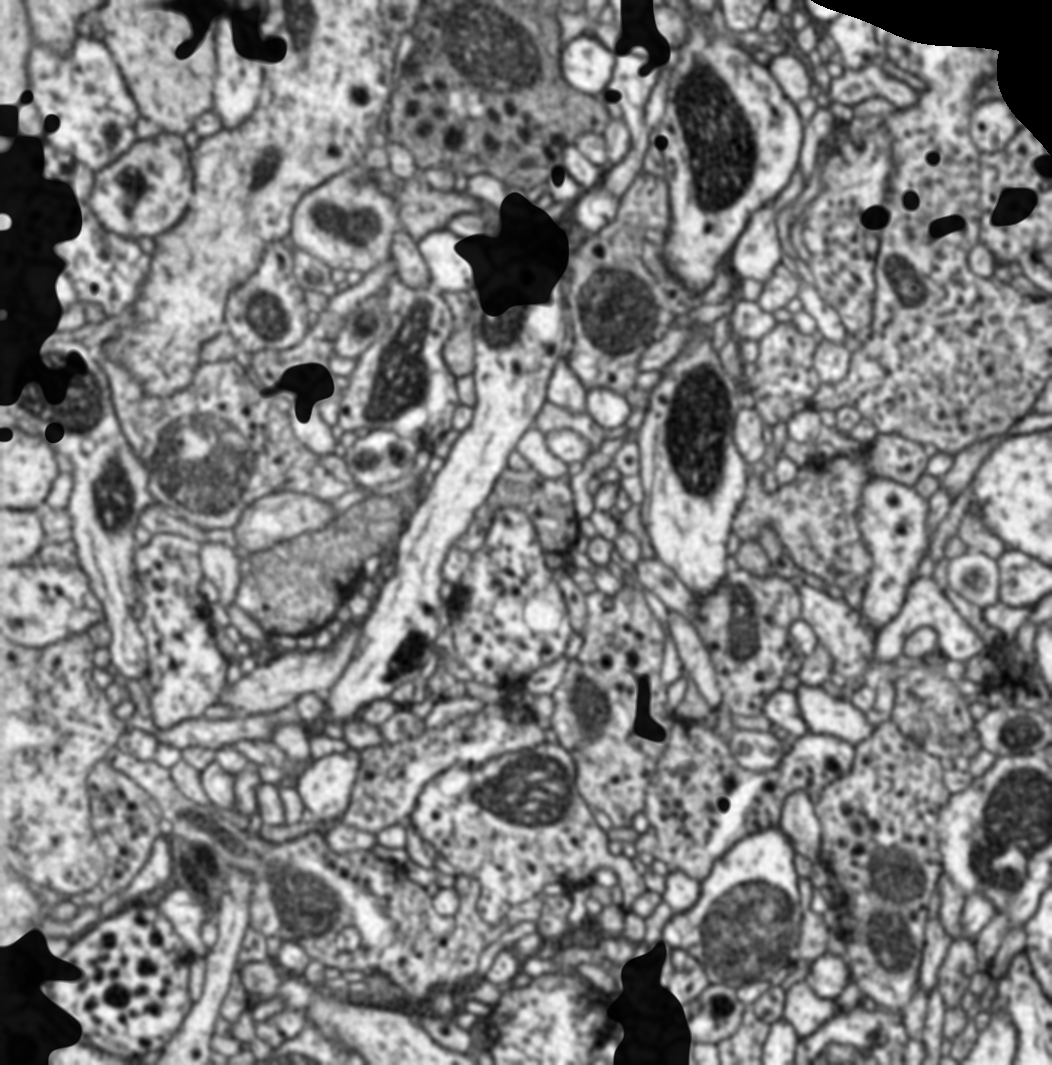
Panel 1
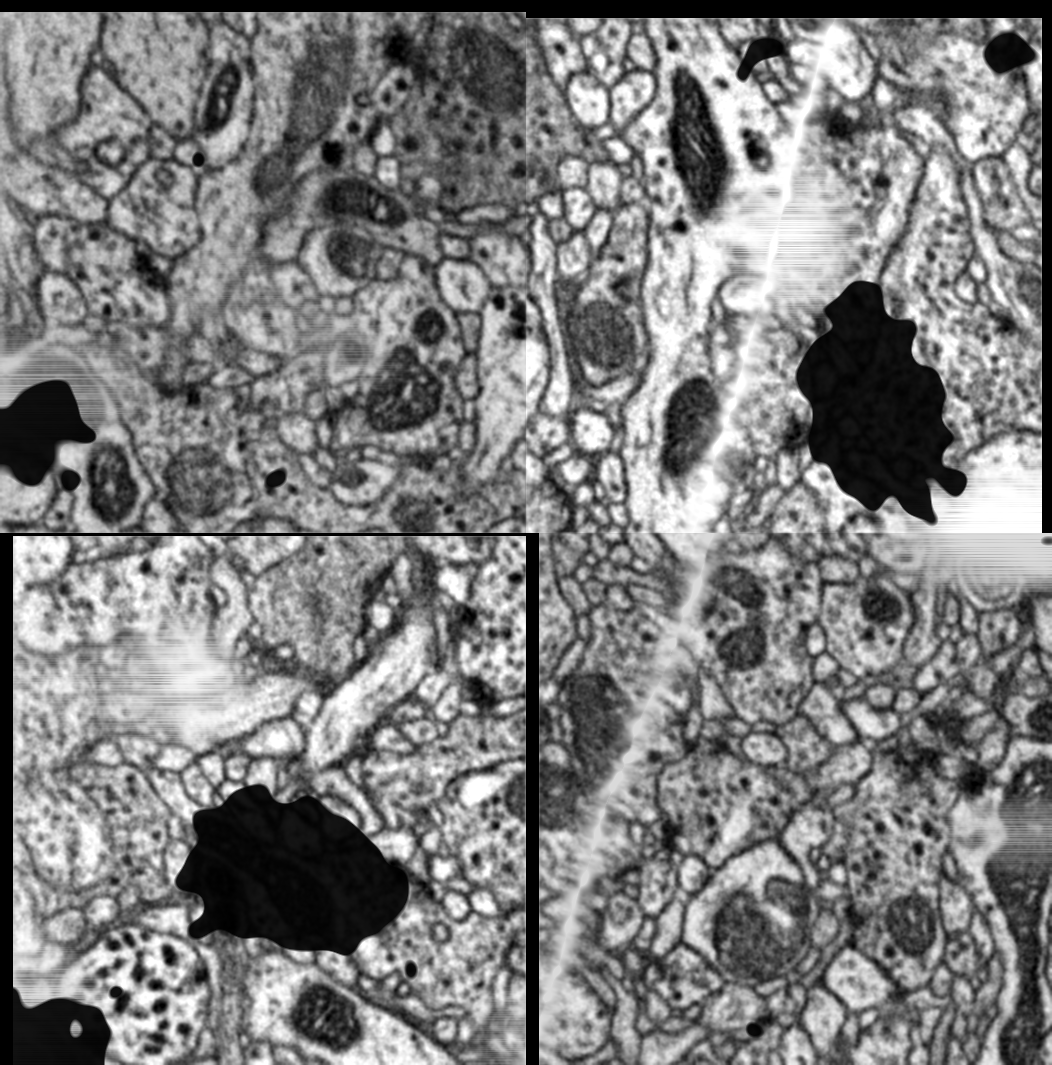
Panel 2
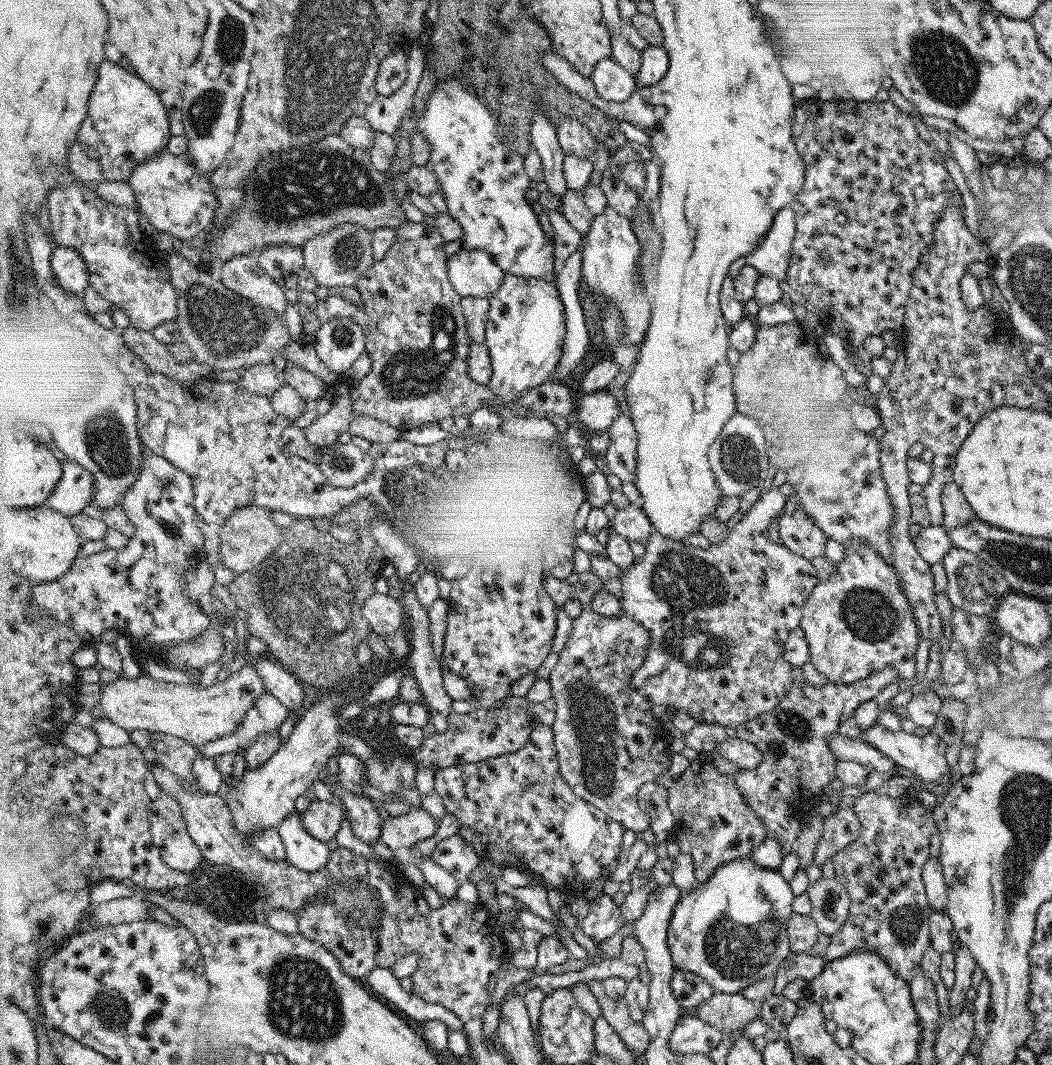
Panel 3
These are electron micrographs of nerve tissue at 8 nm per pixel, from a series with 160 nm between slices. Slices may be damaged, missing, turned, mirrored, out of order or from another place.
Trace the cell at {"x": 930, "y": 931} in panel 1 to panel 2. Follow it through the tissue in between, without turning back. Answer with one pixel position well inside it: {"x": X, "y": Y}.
{"x": 958, "y": 909}

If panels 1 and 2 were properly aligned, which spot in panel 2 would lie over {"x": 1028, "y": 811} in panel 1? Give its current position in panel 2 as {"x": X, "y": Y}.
{"x": 1043, "y": 805}

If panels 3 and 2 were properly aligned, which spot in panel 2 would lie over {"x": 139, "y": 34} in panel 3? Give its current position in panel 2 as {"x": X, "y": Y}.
{"x": 137, "y": 52}

